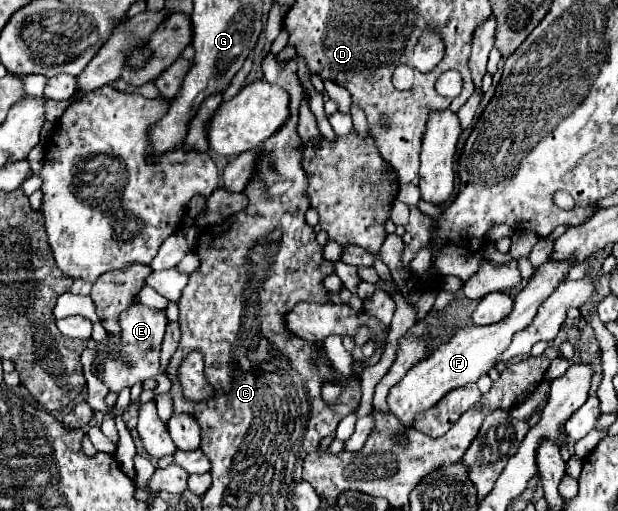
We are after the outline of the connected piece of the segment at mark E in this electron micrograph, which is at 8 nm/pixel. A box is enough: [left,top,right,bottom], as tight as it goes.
[93,304,167,392]

